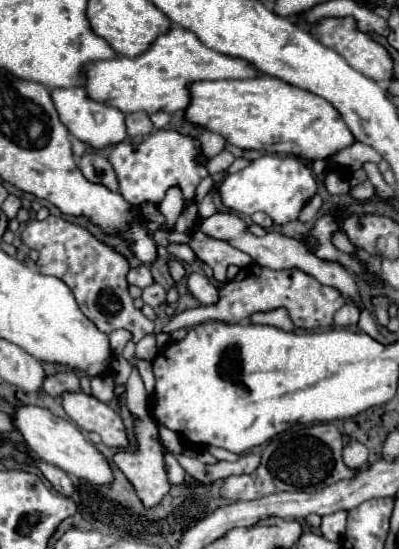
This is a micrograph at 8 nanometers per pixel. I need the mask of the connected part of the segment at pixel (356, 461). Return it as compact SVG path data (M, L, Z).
M350 441L346 447L344 447L344 463L352 469L360 469L364 463L368 461L368 449L358 443L358 441Z

